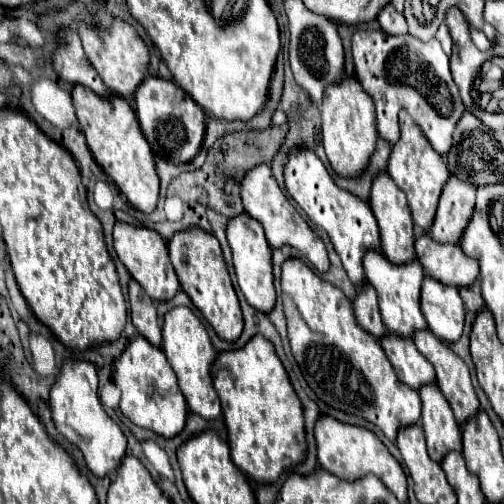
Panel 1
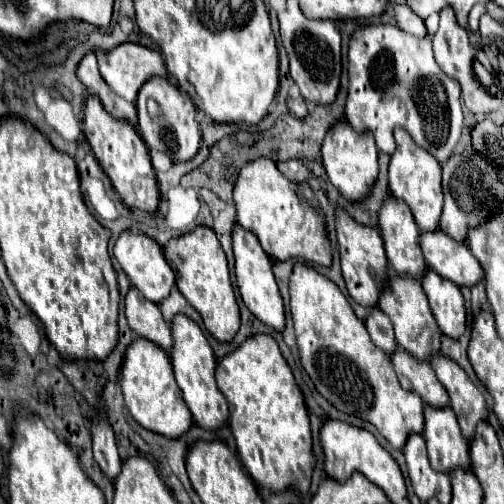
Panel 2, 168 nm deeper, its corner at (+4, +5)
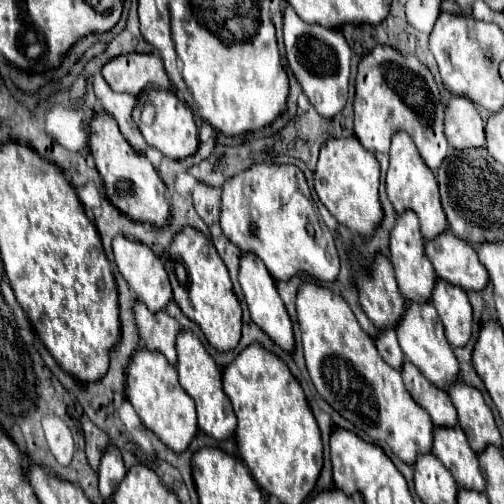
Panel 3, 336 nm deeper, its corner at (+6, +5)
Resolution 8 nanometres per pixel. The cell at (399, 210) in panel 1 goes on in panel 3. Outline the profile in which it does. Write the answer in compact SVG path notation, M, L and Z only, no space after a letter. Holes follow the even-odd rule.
M412 210L398 214L396 224L390 232L390 262L394 266L398 288L406 296L406 300L416 300L416 302L430 300L430 292L434 288L436 274L434 274L430 260L424 254L424 238L418 228L418 216Z

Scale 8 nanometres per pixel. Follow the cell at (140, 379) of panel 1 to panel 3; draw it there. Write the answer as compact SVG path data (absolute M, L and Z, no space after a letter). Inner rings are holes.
M150 350L134 352L126 370L126 396L134 406L136 414L140 416L140 420L144 422L144 426L152 430L158 436L158 440L162 440L174 452L182 452L188 448L190 440L198 432L194 400L190 400L186 392L182 392L176 368L168 364L162 352Z

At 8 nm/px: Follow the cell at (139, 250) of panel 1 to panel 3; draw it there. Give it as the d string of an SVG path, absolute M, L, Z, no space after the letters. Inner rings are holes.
M116 236L112 242L112 250L114 250L114 260L120 274L124 276L128 286L136 292L138 300L144 302L150 308L150 312L158 312L166 308L166 304L172 300L172 288L162 260L146 244L138 240L130 240L126 236Z

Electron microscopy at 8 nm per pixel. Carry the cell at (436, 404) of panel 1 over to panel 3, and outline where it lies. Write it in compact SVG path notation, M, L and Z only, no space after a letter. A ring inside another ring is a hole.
M434 428L432 454L452 472L458 486L484 492L484 478L476 460L476 452L470 448L470 444L466 444L462 428Z

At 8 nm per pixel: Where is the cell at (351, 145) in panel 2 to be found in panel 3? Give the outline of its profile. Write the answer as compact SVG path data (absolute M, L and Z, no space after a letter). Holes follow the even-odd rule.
M328 138L322 144L314 172L316 194L338 222L362 236L370 236L384 216L378 200L378 178L380 164L372 152L362 148L358 138Z

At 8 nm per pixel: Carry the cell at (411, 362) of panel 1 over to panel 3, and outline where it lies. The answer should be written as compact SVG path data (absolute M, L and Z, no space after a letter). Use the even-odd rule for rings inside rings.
M404 362L400 372L406 390L430 414L434 426L456 426L456 408L446 390L430 384L410 362Z

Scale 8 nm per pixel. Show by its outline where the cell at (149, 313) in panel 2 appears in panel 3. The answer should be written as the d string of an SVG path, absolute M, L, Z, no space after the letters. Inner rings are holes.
M134 302L134 322L144 346L148 350L160 350L170 364L176 364L174 342L182 326L164 310L150 312L142 302Z

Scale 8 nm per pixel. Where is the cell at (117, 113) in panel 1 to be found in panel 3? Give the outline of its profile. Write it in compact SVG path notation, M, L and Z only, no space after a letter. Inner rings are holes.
M98 112L90 122L90 152L96 160L96 168L104 180L106 186L106 198L128 218L138 222L150 222L158 228L162 228L170 218L170 200L166 184L160 180L156 168L152 162L142 156L140 152L134 152L130 144L126 144L124 136L118 130L118 124L114 124L114 118L108 112Z

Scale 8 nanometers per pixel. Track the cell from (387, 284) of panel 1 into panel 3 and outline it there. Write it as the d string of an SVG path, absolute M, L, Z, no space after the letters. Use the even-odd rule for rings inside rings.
M426 302L426 304L406 304L402 318L396 322L394 326L396 336L398 336L398 344L406 356L408 362L412 362L432 384L436 384L438 388L446 388L450 382L458 380L458 362L456 356L452 352L452 346L448 344L446 336L444 336L444 328L442 322L438 320L436 308Z

